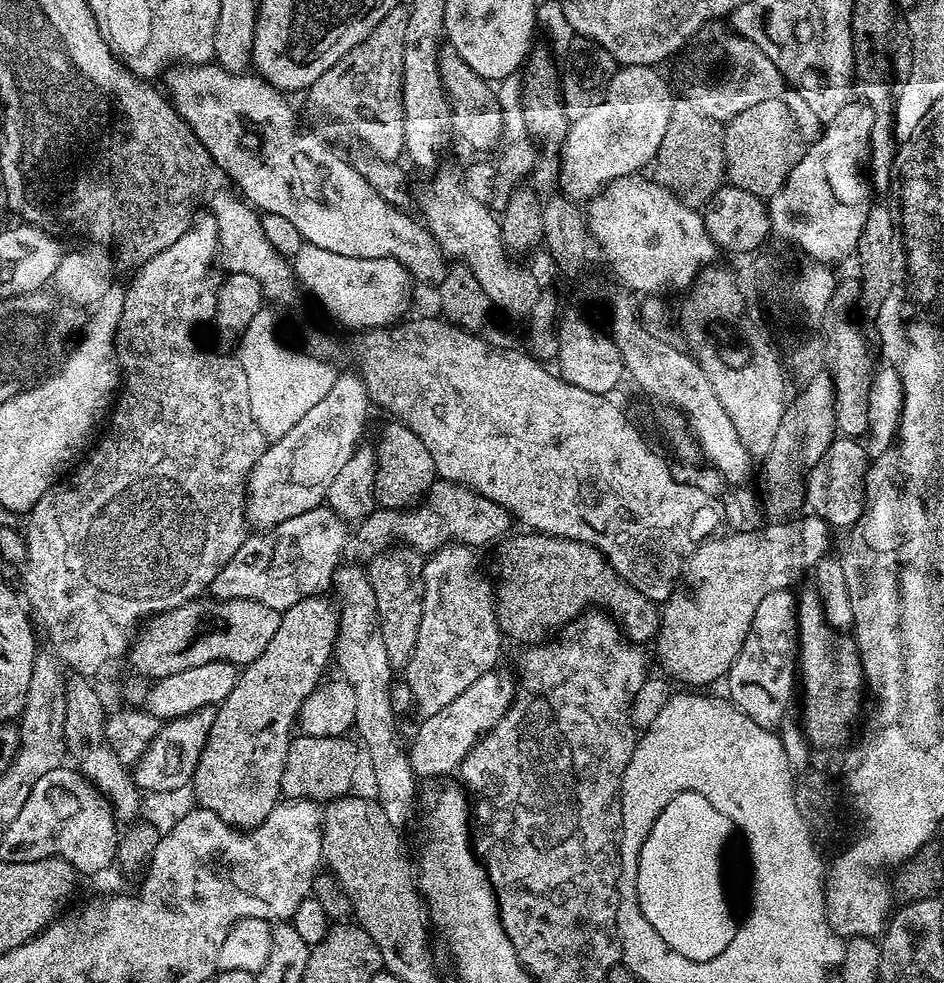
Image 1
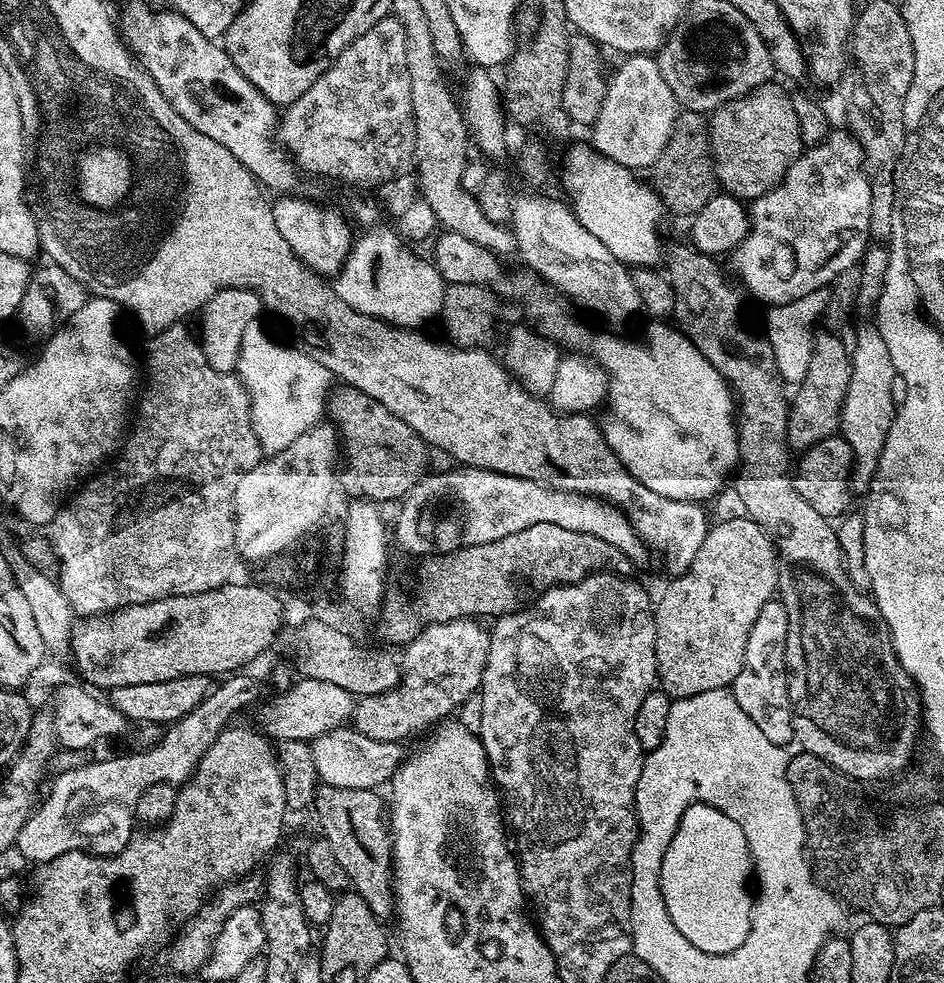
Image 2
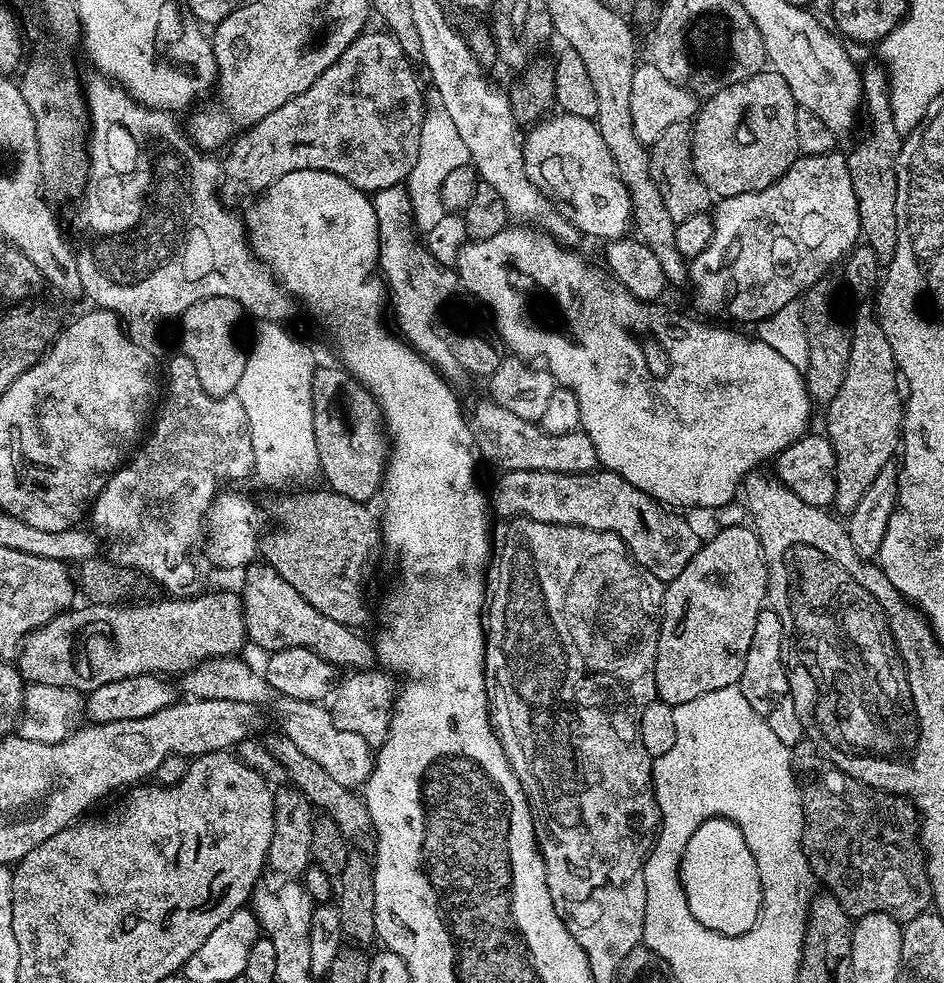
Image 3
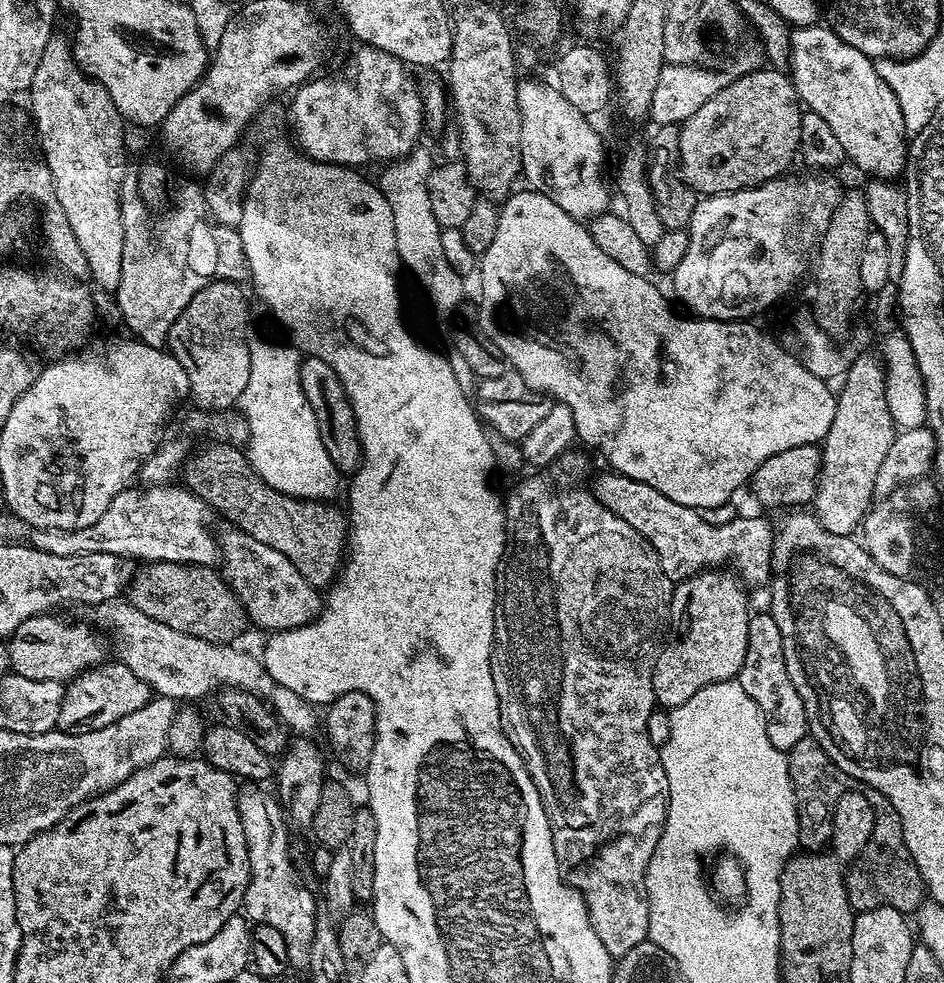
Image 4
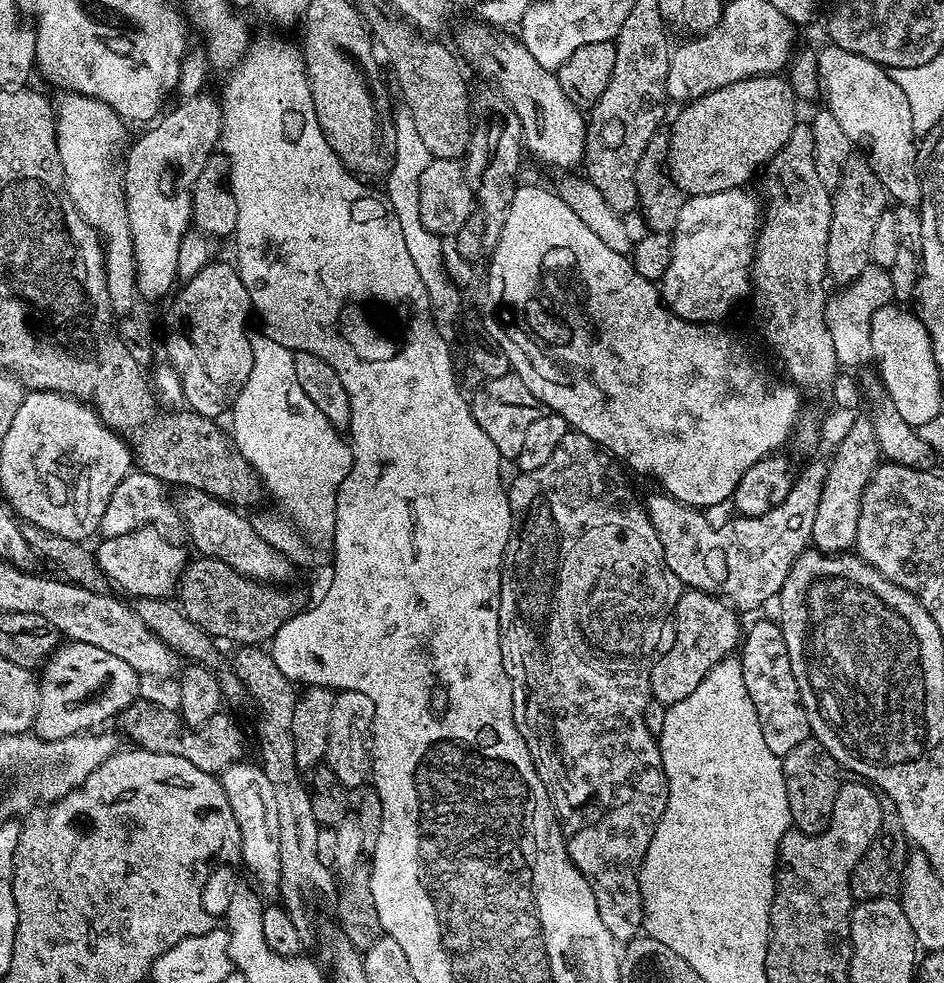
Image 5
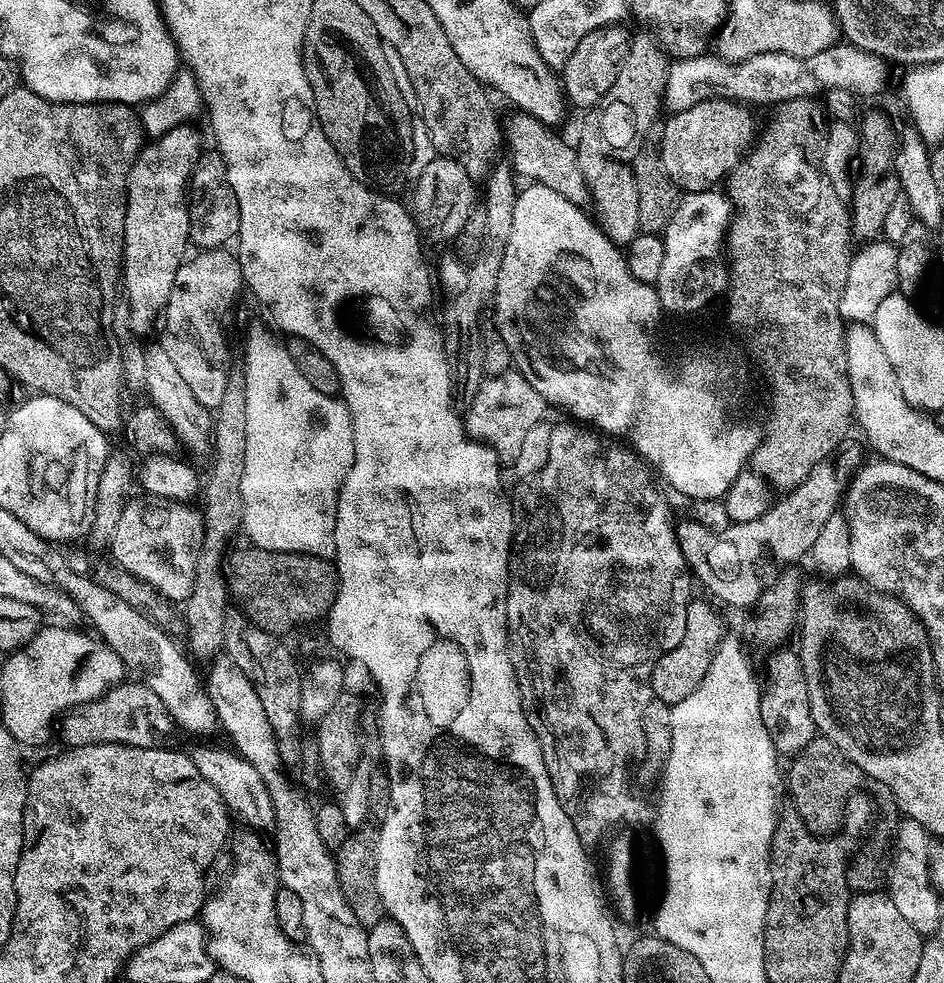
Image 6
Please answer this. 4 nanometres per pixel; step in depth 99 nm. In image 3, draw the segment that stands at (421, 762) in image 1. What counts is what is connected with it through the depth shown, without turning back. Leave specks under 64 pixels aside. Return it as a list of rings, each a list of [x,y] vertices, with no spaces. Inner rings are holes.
[[[285,697],[280,703],[281,733],[288,736],[298,750],[322,766],[332,779],[344,786],[358,788],[367,783],[375,764],[375,755],[373,747],[364,738],[336,728],[329,709],[317,701]]]

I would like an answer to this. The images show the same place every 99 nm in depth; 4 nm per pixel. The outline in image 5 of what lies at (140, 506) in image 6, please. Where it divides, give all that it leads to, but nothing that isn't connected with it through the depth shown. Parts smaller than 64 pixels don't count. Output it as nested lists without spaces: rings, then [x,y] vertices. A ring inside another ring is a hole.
[[[151,527],[138,528],[125,536],[109,536],[101,539],[100,545],[94,548],[94,555],[102,574],[108,579],[109,585],[117,586],[124,592],[129,592],[129,597],[152,596],[160,599],[169,597],[179,583],[179,575],[188,562],[188,555],[174,543],[162,538],[159,531]]]

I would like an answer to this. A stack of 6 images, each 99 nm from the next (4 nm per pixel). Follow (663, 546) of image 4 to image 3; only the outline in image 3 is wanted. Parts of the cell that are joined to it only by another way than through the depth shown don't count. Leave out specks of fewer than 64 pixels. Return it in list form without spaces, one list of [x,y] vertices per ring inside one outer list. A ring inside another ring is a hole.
[[[514,469],[508,470],[503,473],[504,477],[496,484],[496,493],[491,493],[490,504],[500,516],[508,516],[507,518],[527,518],[530,520],[537,520],[538,522],[546,522],[547,524],[575,524],[577,528],[593,528],[599,532],[613,532],[618,539],[622,541],[624,547],[628,549],[628,555],[631,559],[635,560],[649,576],[658,578],[661,582],[667,582],[678,578],[678,574],[682,574],[682,570],[690,562],[690,558],[694,558],[694,554],[700,549],[702,540],[701,537],[696,537],[696,532],[683,520],[680,515],[675,511],[669,510],[660,501],[655,500],[653,496],[648,496],[638,486],[634,486],[630,482],[626,482],[626,478],[619,476],[617,472],[610,472],[607,470],[593,470],[591,472],[585,472],[583,475],[573,475],[570,473],[562,472],[547,472],[544,469]]]

